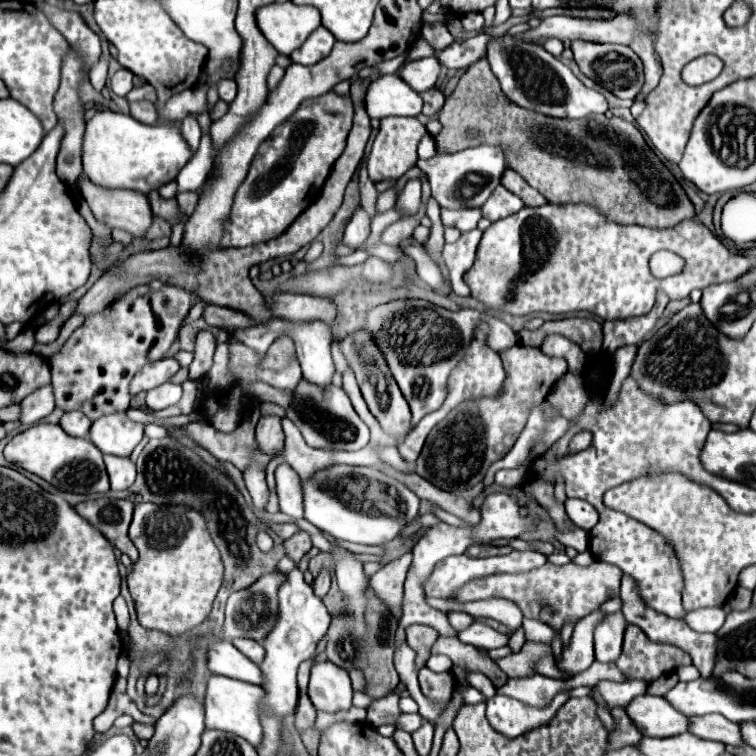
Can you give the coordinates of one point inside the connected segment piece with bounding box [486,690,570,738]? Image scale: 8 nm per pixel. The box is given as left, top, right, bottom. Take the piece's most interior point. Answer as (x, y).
(509, 716)

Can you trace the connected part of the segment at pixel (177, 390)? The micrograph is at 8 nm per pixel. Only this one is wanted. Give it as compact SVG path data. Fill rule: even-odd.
M166 382L166 384L146 392L146 406L150 410L164 410L164 408L176 404L180 400L180 396L182 396L182 386Z

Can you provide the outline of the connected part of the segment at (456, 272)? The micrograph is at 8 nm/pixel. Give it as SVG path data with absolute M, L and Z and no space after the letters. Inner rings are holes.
M480 230L464 232L458 242L446 244L444 250L442 250L444 262L446 262L448 272L450 272L450 278L452 278L452 290L454 290L456 296L464 296L464 298L470 296L470 288L464 284L462 276L474 264L474 254L476 254L480 236L482 236Z

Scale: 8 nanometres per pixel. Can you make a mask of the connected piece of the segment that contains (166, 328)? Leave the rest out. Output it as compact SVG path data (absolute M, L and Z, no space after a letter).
M164 284L158 292L148 286L136 286L100 314L90 316L72 332L62 350L48 360L56 406L64 412L80 410L90 420L128 410L132 398L128 392L130 380L144 364L164 356L194 300L192 292L170 284Z

